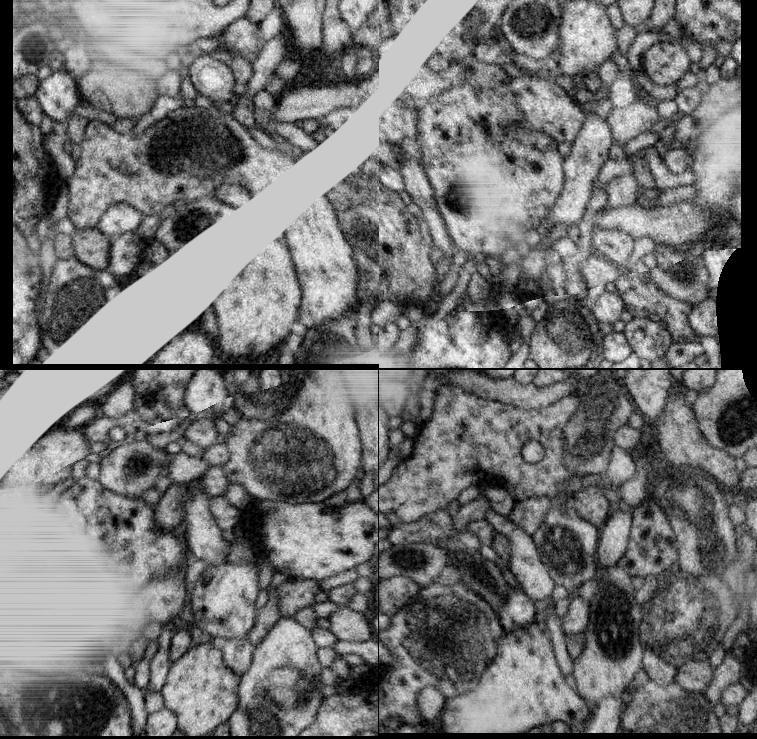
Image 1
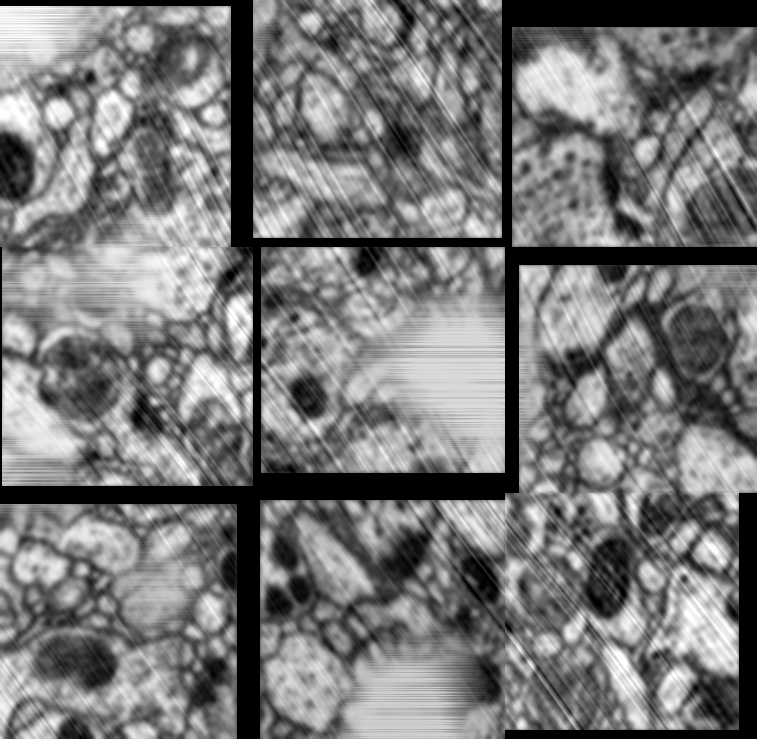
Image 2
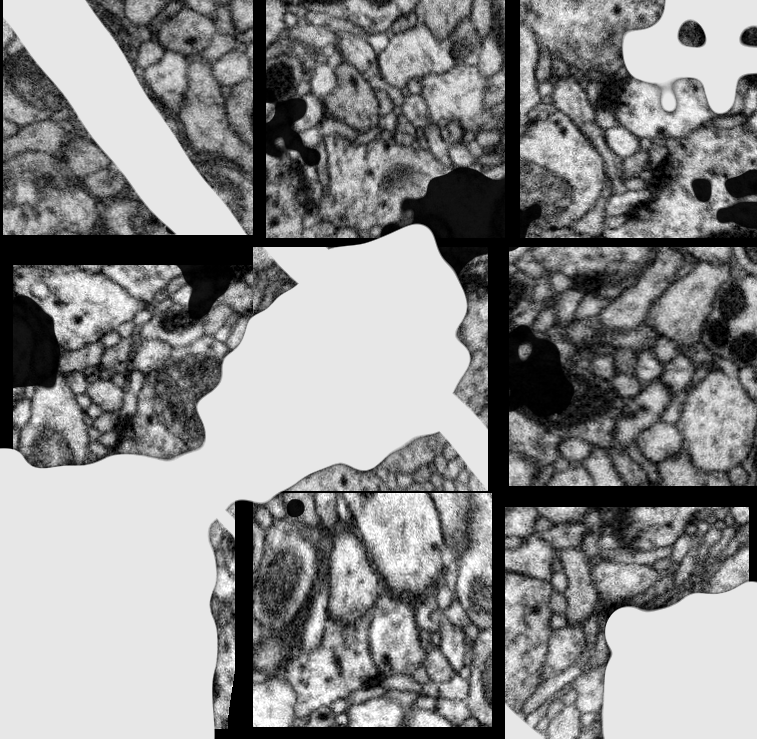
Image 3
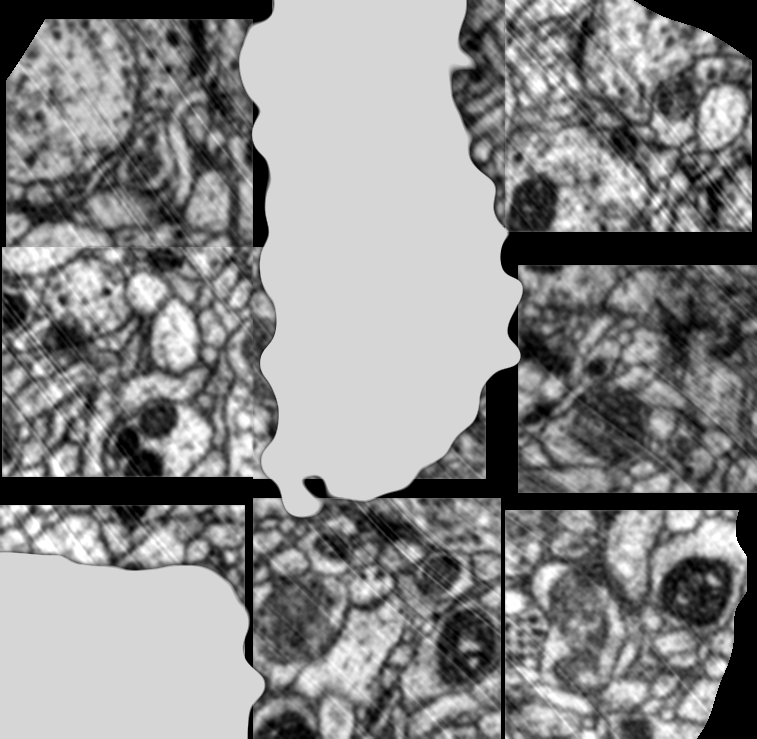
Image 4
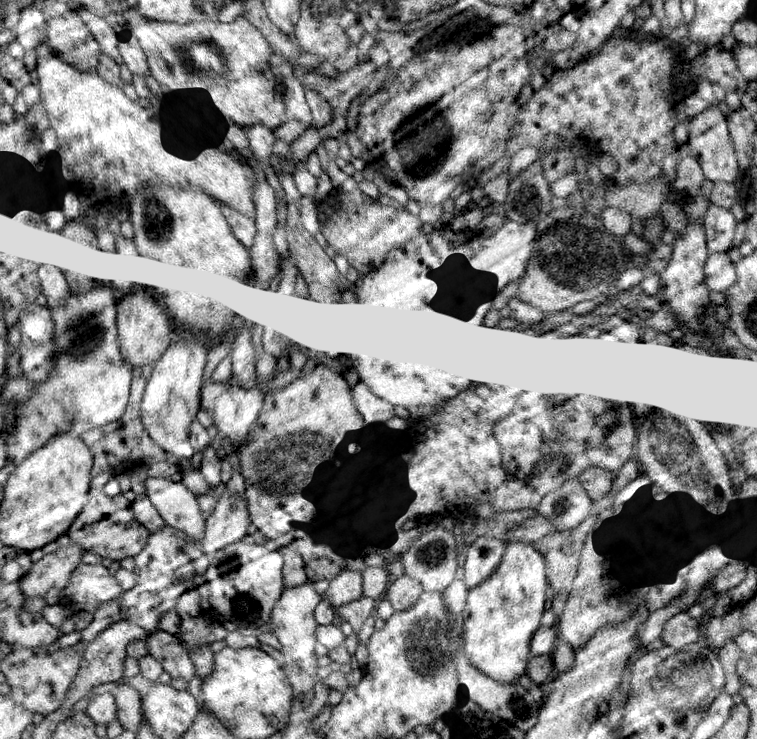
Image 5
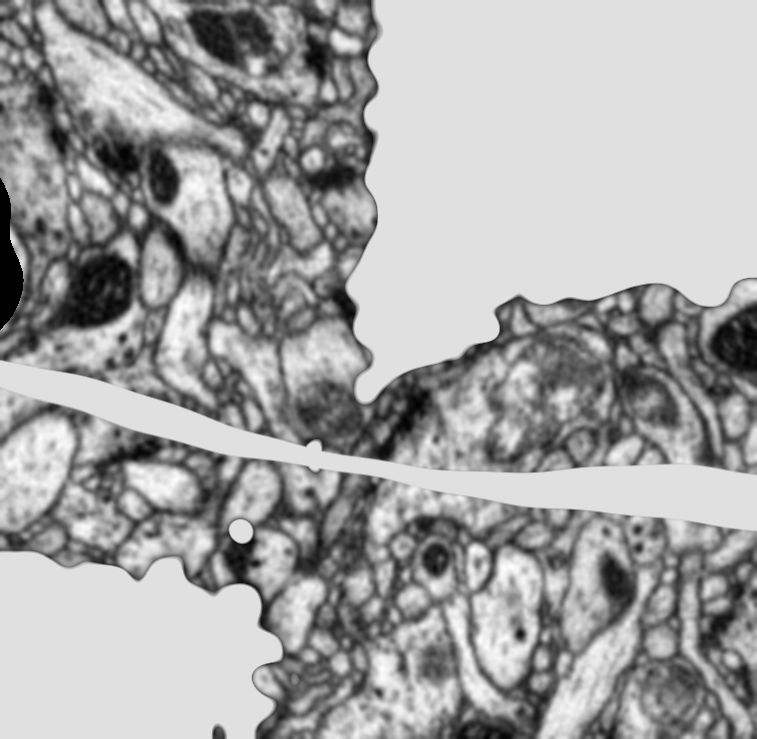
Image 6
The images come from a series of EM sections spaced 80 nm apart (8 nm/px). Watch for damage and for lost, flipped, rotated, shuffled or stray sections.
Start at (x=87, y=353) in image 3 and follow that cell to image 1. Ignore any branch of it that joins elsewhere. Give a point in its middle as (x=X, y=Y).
(x=295, y=594)

